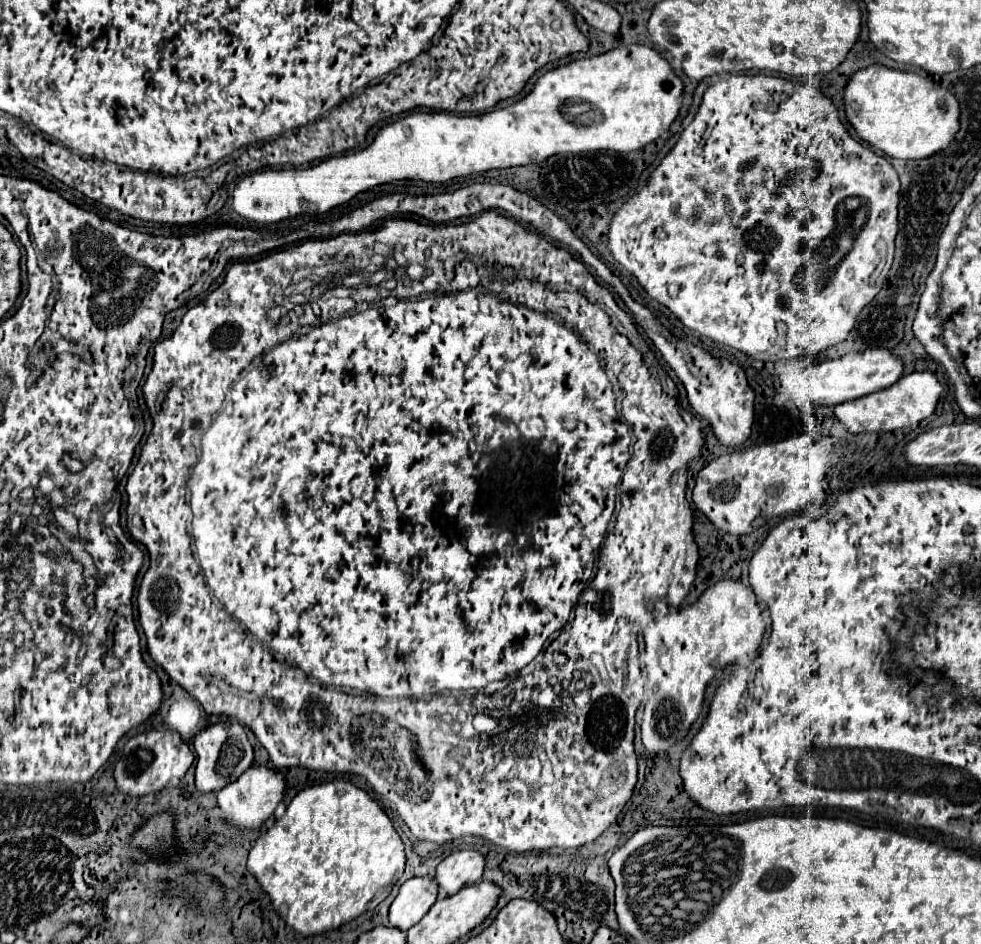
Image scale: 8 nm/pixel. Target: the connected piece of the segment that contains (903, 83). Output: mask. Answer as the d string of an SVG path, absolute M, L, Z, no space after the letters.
M871 65L857 71L845 89L845 113L857 135L893 159L927 159L951 145L959 131L959 101L933 81Z

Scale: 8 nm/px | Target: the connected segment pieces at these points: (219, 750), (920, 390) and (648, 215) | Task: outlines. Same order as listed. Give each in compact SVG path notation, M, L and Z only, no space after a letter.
M221 721L199 731L193 745L197 753L195 785L201 793L223 789L231 781L237 781L253 765L253 747L247 739L245 729L237 721Z
M915 371L911 375L901 377L895 385L891 385L883 391L869 393L869 395L863 395L853 401L837 405L835 417L841 421L841 425L845 425L845 429L849 433L895 431L895 429L903 429L903 427L913 427L913 425L921 423L923 419L927 419L929 415L933 415L941 393L943 393L943 387L933 373Z
M729 75L705 91L693 123L681 133L677 145L653 171L647 187L617 211L609 227L609 249L657 303L669 307L685 327L707 335L711 341L723 343L761 361L817 355L847 339L857 315L879 293L891 269L897 237L899 187L901 183L891 163L849 135L835 105L817 87L791 83L773 75Z

